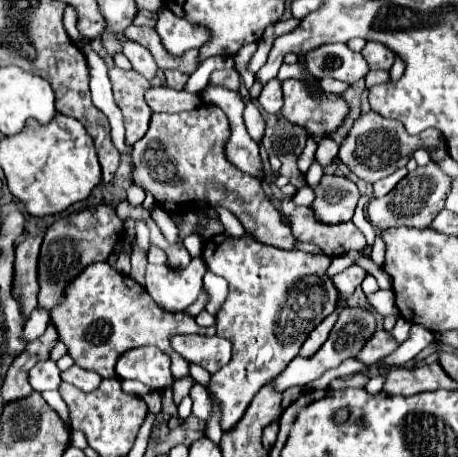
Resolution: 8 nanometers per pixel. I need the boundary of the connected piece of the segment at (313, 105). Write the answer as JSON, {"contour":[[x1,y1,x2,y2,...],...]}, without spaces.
{"contour":[[284,80,284,106,282,114,292,124,298,124,310,132,316,140,320,136,332,134,344,120,348,112,348,104,338,94,312,98,306,86,300,80]]}

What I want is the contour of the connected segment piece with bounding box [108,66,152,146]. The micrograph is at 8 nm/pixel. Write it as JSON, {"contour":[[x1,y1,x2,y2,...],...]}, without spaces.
{"contour":[[118,66,110,68,108,76,112,82,116,106,124,114,126,144,132,146,148,130,152,110,144,102,144,92,150,88,150,82,136,70,122,70]]}

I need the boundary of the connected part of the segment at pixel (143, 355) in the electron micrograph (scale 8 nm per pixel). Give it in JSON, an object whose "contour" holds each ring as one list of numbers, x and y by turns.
{"contour":[[144,346,128,350,116,364,116,374,120,378,140,380,154,390,162,390,172,384,171,359,156,346]]}

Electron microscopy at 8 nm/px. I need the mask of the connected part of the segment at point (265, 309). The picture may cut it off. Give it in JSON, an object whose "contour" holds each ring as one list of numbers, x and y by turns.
{"contour":[[226,234,212,236,204,242,204,262,206,268,228,282,228,296,220,310,216,312,216,334,232,342,232,360,212,374,210,390,222,404,222,428,230,430,248,408,250,400,256,396,264,382,270,382,288,362,298,354,310,332,336,310,338,294,332,280,326,276,330,266,328,256,312,256,298,250,280,250,266,246,252,238,234,238]]}

